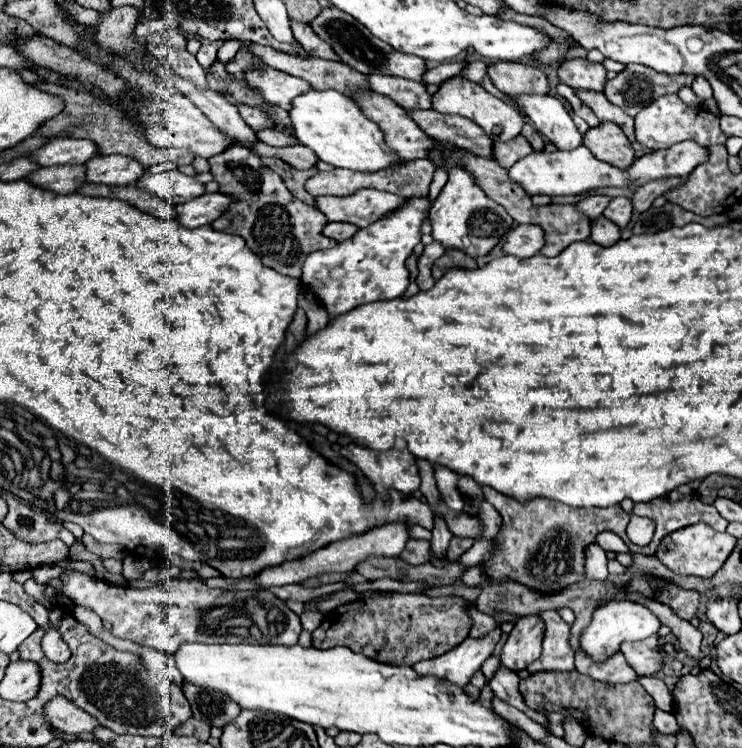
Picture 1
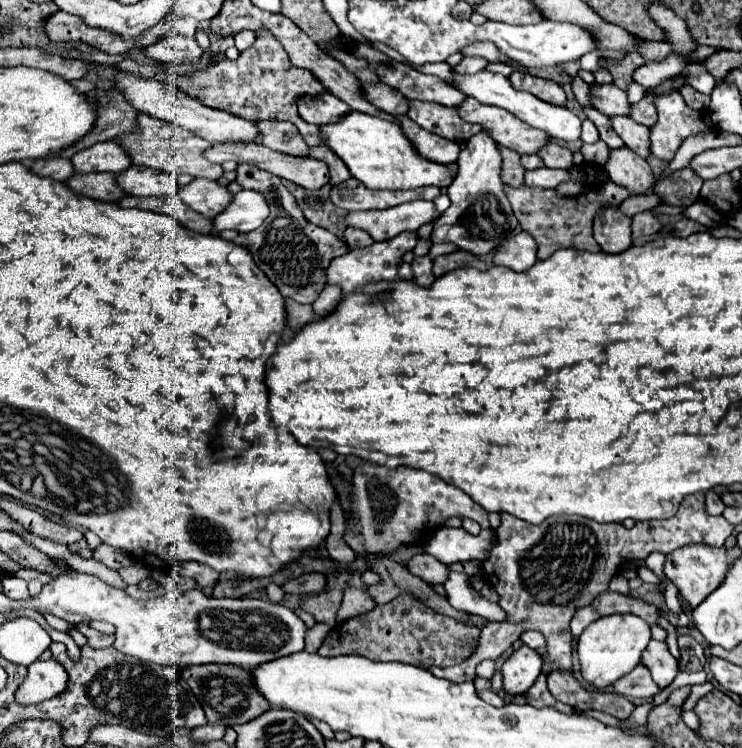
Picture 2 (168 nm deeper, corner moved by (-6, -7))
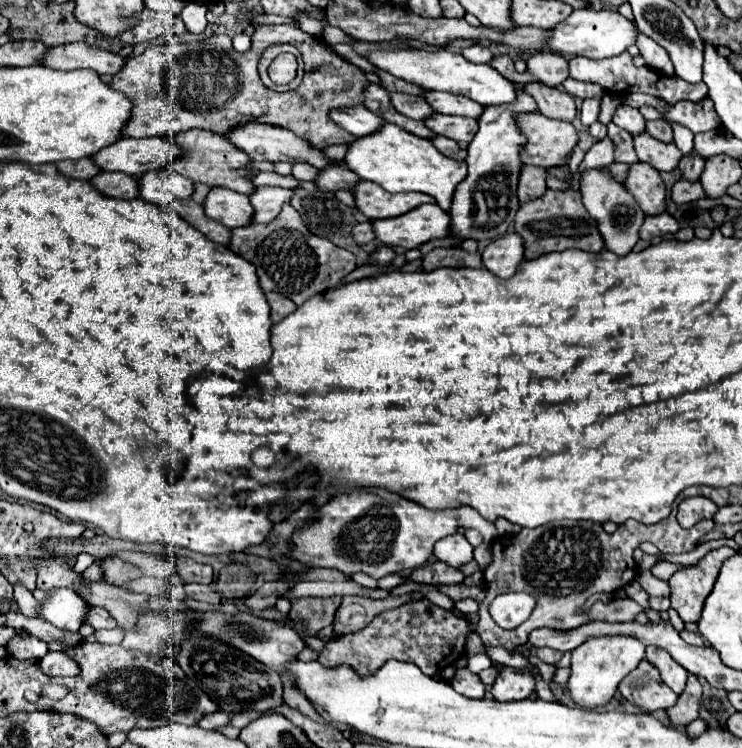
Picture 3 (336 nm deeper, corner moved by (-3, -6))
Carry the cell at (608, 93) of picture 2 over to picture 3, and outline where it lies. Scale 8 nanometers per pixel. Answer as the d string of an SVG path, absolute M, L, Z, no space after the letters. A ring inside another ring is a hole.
M626 104L618 106L612 122L614 122L616 126L628 130L632 136L638 136L638 134L646 132L646 120L644 120L644 116L642 116L636 108L626 106Z

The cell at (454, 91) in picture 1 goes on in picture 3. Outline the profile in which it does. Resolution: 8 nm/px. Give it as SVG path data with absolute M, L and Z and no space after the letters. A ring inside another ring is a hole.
M522 114L518 118L522 132L528 136L528 144L522 152L524 164L552 168L564 166L568 154L578 144L578 132L568 122L558 122L536 114Z

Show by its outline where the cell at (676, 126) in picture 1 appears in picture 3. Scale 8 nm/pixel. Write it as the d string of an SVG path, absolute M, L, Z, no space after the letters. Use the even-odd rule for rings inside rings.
M636 92L636 94L628 94L624 98L624 102L630 104L630 106L650 104L656 110L660 110L666 120L674 120L678 124L684 124L694 134L720 128L720 116L716 114L716 110L714 110L714 106L712 106L712 102L708 98L704 98L698 104L694 104L694 102L678 102L674 106L668 106L666 102L662 102L658 98L652 98L652 96Z

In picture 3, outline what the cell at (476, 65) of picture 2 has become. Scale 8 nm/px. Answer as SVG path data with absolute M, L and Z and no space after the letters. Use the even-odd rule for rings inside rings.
M484 44L468 46L468 48L464 48L460 54L462 54L468 62L474 62L474 64L486 64L486 62L490 62L492 56L494 56L494 52L492 52L488 46L484 46Z

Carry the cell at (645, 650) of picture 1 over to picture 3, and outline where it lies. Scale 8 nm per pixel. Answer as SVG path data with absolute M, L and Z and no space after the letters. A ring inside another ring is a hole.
M648 646L646 648L646 660L652 662L662 676L662 682L666 686L670 686L676 694L684 692L686 680L688 680L688 670L684 670L666 650L658 648L658 646Z

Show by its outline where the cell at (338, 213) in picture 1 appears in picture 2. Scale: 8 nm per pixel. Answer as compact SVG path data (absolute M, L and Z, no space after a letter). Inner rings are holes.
M411 201L385 211L349 211L345 223L367 231L373 241L391 239L403 231L417 231L423 223L437 219L433 201Z

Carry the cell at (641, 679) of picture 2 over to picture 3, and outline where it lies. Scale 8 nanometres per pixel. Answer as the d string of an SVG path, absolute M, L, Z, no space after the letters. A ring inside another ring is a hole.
M642 660L638 668L620 682L618 690L642 712L666 710L678 702L678 694L662 682L658 670L648 660Z

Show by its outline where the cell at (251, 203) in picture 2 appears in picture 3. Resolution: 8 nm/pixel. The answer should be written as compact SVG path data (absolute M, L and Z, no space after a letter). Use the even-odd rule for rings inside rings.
M262 186L258 188L252 196L250 202L254 206L254 222L256 224L268 224L272 222L284 204L292 200L294 192L284 190L284 188L272 188L272 186Z

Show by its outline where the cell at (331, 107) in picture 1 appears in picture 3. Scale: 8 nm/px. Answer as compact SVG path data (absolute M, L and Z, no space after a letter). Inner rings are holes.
M386 124L380 132L352 142L344 158L344 164L352 172L356 172L360 178L376 182L384 190L430 194L436 198L442 210L450 210L456 186L468 174L466 162L458 162L444 156L442 152L438 152L438 148L430 140L414 136L396 124Z

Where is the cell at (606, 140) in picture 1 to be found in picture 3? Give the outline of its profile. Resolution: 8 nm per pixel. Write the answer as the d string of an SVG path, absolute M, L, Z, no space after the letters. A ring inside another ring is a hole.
M638 162L630 166L630 174L626 180L628 192L632 192L640 204L640 208L646 212L646 216L656 216L666 212L668 208L668 192L666 186L652 166Z

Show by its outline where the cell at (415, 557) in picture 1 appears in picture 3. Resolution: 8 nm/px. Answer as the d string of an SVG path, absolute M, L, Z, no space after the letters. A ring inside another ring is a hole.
M430 562L418 570L414 570L410 574L412 582L422 582L422 584L432 584L432 586L440 586L440 584L462 584L464 574L452 566L446 566L444 562Z

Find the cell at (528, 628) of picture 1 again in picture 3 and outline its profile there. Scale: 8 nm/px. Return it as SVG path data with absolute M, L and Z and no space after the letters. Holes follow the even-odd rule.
M506 666L498 674L490 692L492 692L494 700L498 700L498 702L526 700L534 694L534 676L528 672L520 672L520 670Z

